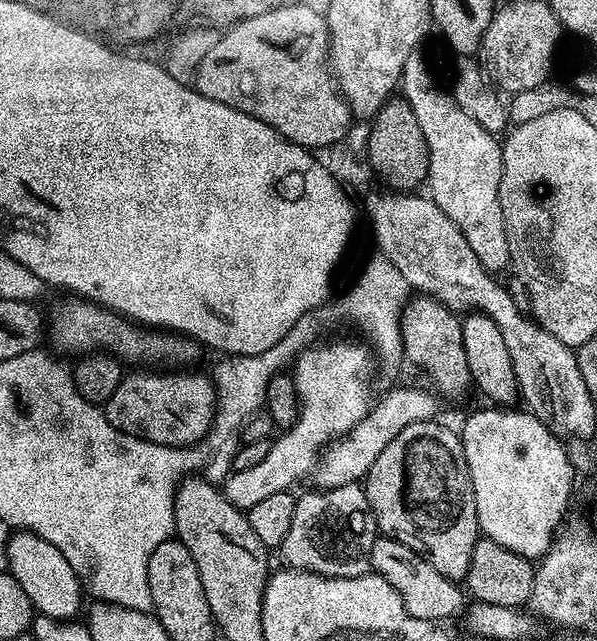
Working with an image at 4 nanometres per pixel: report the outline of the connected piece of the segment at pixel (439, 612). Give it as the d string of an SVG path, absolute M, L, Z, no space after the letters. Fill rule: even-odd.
M377 535L372 547L371 571L394 586L398 598L402 598L406 610L414 618L444 622L440 620L448 620L456 615L459 617L465 611L466 592L457 581L442 578L442 574L438 574L438 570L431 568L421 556L414 554L410 546L389 536Z

